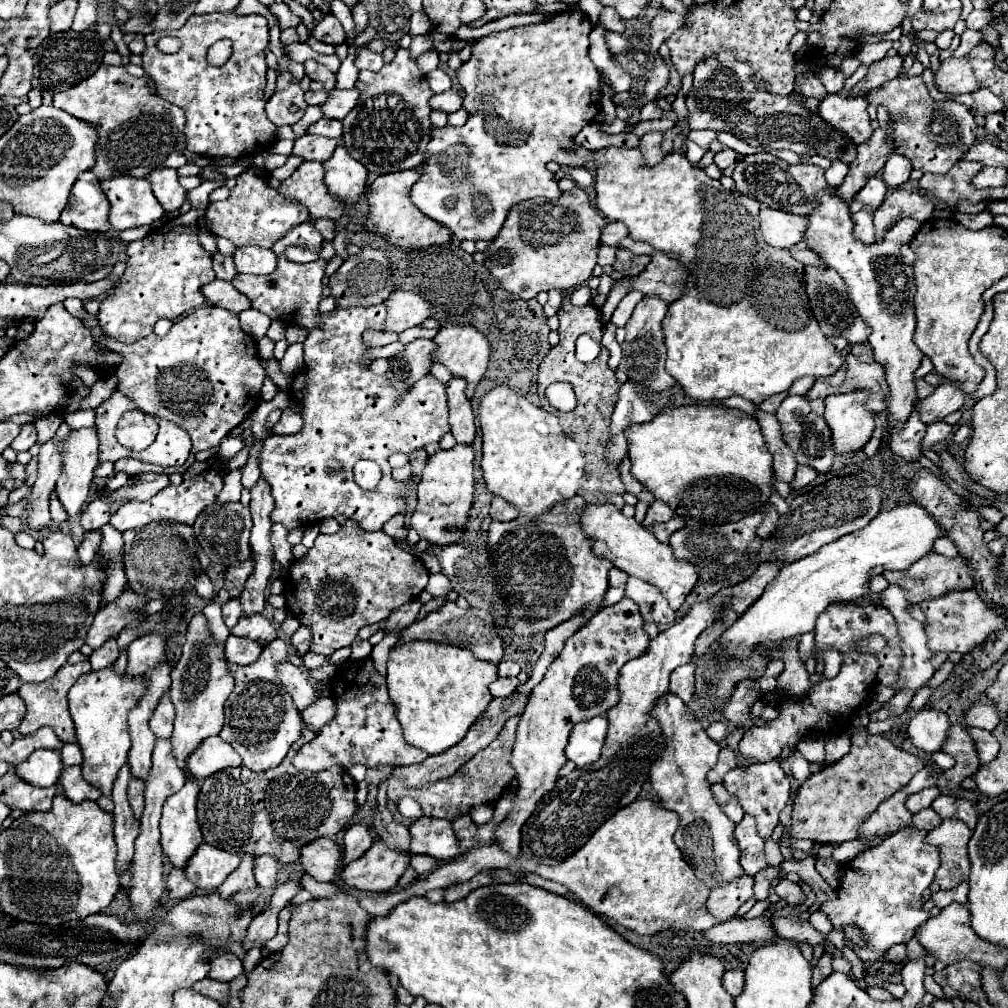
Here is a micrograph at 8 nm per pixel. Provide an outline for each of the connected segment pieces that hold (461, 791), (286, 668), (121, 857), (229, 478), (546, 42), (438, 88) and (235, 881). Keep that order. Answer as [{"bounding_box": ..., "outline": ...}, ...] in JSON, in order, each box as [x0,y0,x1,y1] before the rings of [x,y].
[{"bounding_box":[412,716,518,822],"outline":[[[518,716],[510,718],[504,724],[498,738],[492,744],[488,744],[484,750],[480,750],[472,760],[468,760],[460,768],[460,774],[454,774],[446,780],[424,786],[420,790],[412,790],[412,798],[422,806],[424,816],[444,818],[452,822],[456,816],[468,814],[470,806],[474,804],[494,804],[514,780],[514,772],[512,772],[512,766],[508,764],[508,756],[512,752],[512,744],[516,738],[516,726],[518,726]]]},{"bounding_box":[276,662,318,710],"outline":[[[280,662],[276,664],[276,672],[282,686],[290,692],[298,710],[308,708],[308,704],[314,704],[318,700],[318,690],[310,684],[308,674],[304,670],[294,666],[292,662]]]},{"bounding_box":[112,764,140,870],"outline":[[[126,764],[124,770],[120,770],[116,782],[114,782],[114,792],[112,792],[112,802],[114,802],[114,834],[116,834],[116,844],[118,844],[118,856],[116,856],[116,868],[124,870],[126,864],[130,864],[132,860],[132,852],[134,852],[134,840],[140,834],[140,822],[134,818],[130,804],[128,804],[128,796],[126,796],[126,788],[128,788],[128,780],[132,778],[130,768]]]},{"bounding_box":[218,470,242,502],"outline":[[[234,470],[230,474],[224,476],[224,488],[218,494],[218,502],[240,502],[240,492],[242,492],[242,484],[240,484],[240,470]]]},{"bounding_box":[410,8,602,240],"outline":[[[572,8],[540,24],[490,34],[472,46],[472,58],[456,72],[464,84],[464,108],[470,118],[460,128],[432,126],[422,174],[410,190],[412,204],[420,208],[424,216],[446,226],[458,240],[492,240],[500,232],[508,208],[514,204],[536,196],[554,200],[562,194],[556,176],[546,170],[548,162],[554,160],[560,166],[584,166],[588,170],[596,168],[596,164],[588,160],[590,150],[562,150],[562,146],[574,146],[574,134],[590,124],[602,110],[600,74],[588,56],[590,30],[590,20]]]},{"bounding_box":[426,68,452,94],"outline":[[[436,68],[434,72],[430,72],[426,78],[428,78],[428,84],[430,84],[430,88],[432,88],[434,94],[440,94],[440,92],[446,92],[448,88],[452,88],[450,76],[444,70],[440,70],[440,68]]]},{"bounding_box":[218,854,256,900],"outline":[[[244,854],[238,870],[232,872],[232,876],[228,876],[228,880],[224,880],[224,884],[218,888],[220,898],[228,900],[238,892],[246,892],[246,890],[252,890],[256,886],[254,872],[252,872],[252,862],[254,862],[254,856]]]}]

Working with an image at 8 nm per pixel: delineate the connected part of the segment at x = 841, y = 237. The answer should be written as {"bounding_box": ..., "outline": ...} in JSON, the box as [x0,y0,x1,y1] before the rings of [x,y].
{"bounding_box":[806,194,924,426],"outline":[[[824,194],[818,196],[820,206],[814,214],[808,216],[808,230],[806,230],[806,244],[808,248],[816,250],[820,256],[824,256],[826,264],[834,268],[846,282],[848,296],[854,302],[858,314],[862,320],[872,328],[872,334],[868,338],[874,360],[884,366],[886,370],[886,382],[888,382],[888,396],[886,396],[886,416],[894,424],[902,426],[904,420],[914,410],[916,400],[916,388],[914,388],[914,370],[920,366],[924,354],[914,344],[914,272],[912,266],[906,266],[900,258],[900,246],[914,238],[914,234],[920,228],[918,220],[904,218],[898,224],[894,224],[882,244],[860,244],[852,236],[852,218],[848,212],[848,204],[840,200],[836,194]]]}

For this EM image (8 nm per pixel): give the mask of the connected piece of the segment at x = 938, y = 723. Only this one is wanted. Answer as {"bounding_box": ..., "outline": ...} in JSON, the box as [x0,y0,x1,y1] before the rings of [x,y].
{"bounding_box":[908,708,950,754],"outline":[[[924,708],[910,720],[908,736],[914,746],[932,754],[942,750],[948,728],[950,728],[948,716],[942,710]]]}

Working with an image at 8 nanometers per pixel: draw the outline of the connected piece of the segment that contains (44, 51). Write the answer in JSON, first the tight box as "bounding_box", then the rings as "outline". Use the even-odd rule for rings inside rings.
{"bounding_box":[32,24,112,94],"outline":[[[98,24],[98,32],[68,30],[62,34],[50,34],[36,50],[32,88],[38,88],[42,92],[50,90],[56,94],[56,92],[64,92],[64,90],[80,84],[82,80],[92,76],[92,72],[96,72],[102,64],[102,56],[104,56],[102,40],[110,36],[110,30],[112,30],[110,24]]]}

